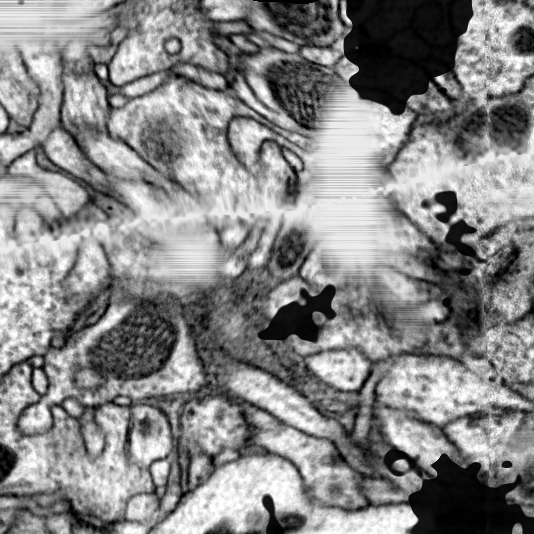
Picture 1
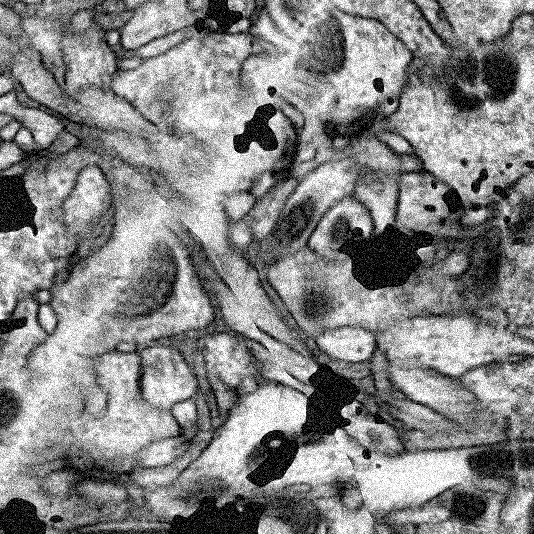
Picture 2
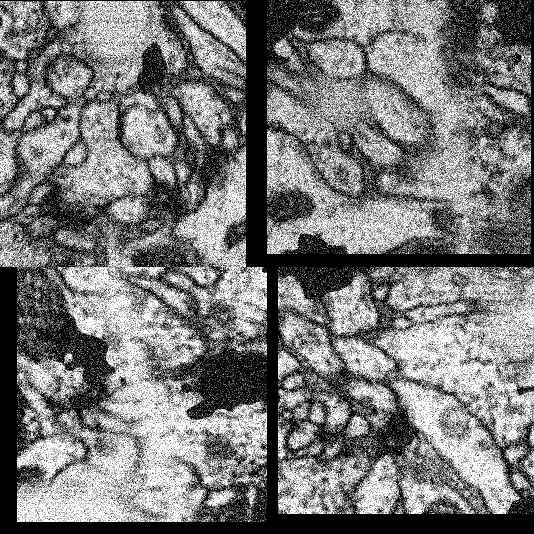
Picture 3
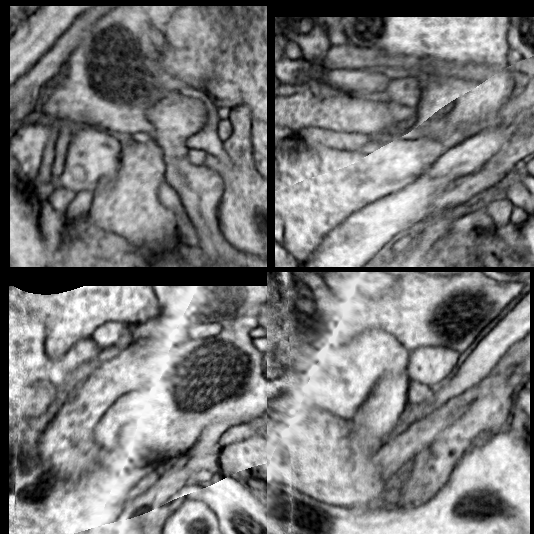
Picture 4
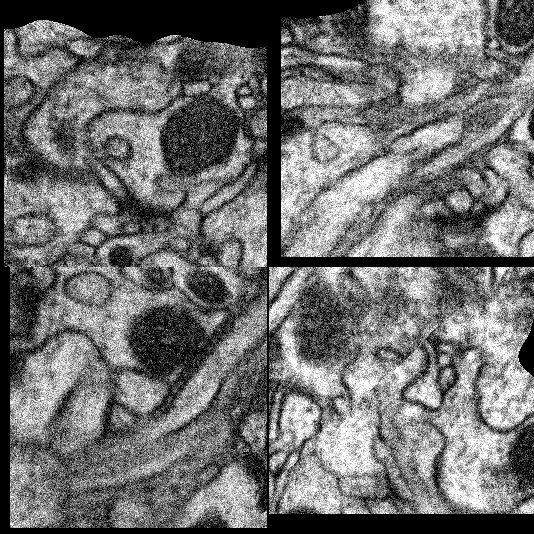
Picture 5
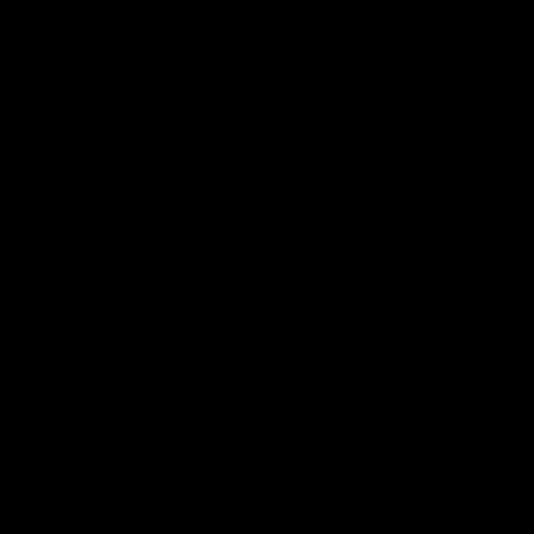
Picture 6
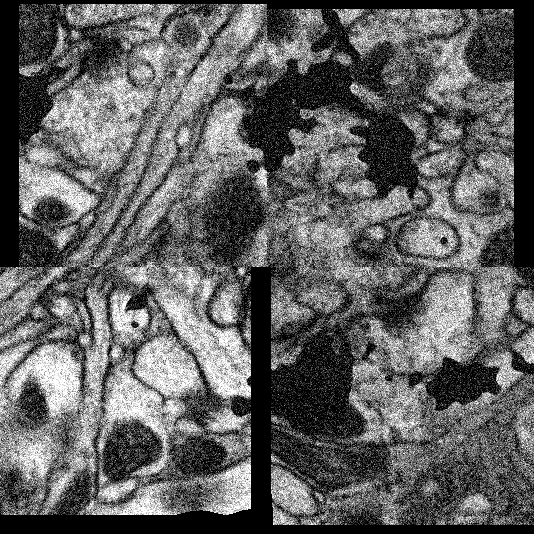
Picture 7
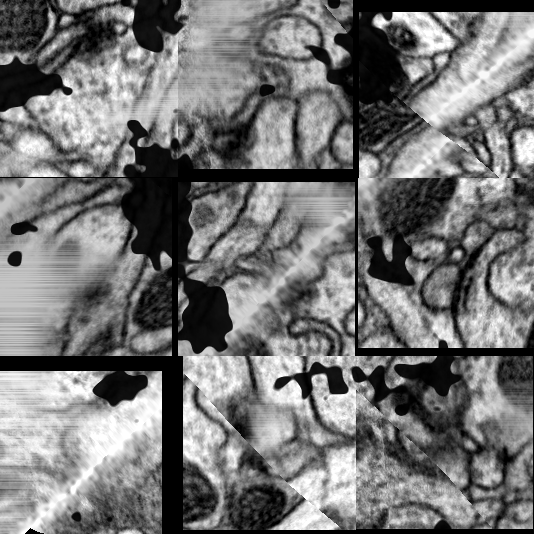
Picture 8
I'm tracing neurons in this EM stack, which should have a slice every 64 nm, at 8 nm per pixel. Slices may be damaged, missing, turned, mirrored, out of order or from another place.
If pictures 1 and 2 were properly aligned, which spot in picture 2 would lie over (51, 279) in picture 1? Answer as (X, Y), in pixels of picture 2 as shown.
(50, 205)

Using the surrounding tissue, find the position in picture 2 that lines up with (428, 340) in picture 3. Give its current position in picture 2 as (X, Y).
(162, 75)

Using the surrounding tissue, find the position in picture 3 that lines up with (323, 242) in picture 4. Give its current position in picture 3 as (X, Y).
(485, 435)

